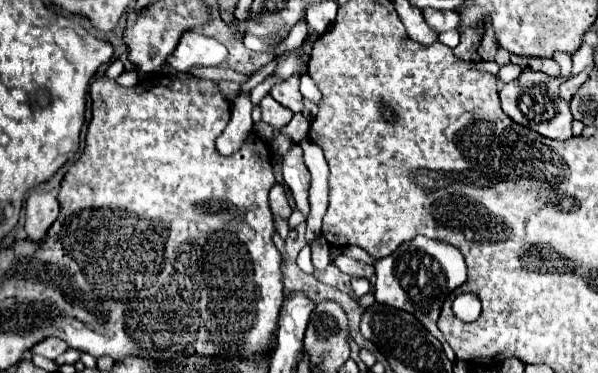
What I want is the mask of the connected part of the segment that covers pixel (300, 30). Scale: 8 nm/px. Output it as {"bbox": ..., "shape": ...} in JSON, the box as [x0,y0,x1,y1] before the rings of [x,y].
{"bbox":[275,20,308,56],"shape":[[[305,20],[295,24],[287,38],[275,50],[275,55],[279,56],[286,51],[293,50],[303,44],[308,33],[308,26]]]}

